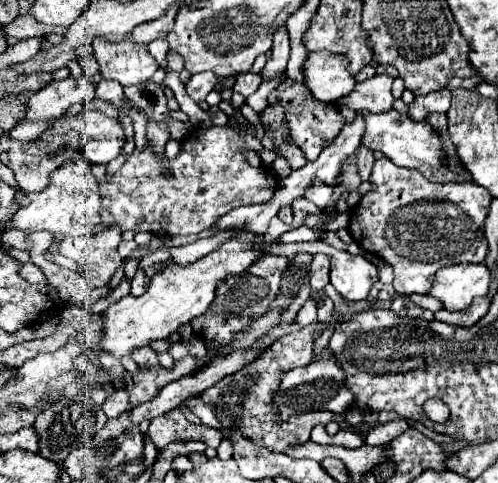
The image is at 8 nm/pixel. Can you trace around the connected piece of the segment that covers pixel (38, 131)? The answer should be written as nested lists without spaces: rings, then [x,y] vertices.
[[[68,77],[64,81],[52,81],[50,85],[46,85],[44,89],[40,89],[38,93],[34,93],[28,101],[28,107],[24,111],[24,117],[16,121],[16,125],[8,131],[8,137],[16,139],[16,141],[36,141],[42,133],[46,133],[54,121],[58,121],[72,103],[88,103],[94,99],[94,89],[96,85],[92,83],[90,77],[80,77],[80,79],[74,79],[74,77]]]

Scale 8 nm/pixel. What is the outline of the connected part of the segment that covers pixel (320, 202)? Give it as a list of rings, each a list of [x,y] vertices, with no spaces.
[[[316,181],[316,185],[312,185],[312,189],[308,189],[308,193],[304,193],[304,197],[308,201],[312,201],[314,205],[318,205],[320,209],[324,209],[324,207],[330,205],[332,193],[334,193],[334,189],[328,189],[328,185]]]

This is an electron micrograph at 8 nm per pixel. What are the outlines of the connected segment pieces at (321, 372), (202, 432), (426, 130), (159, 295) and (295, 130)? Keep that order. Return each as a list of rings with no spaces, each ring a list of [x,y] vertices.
[[[334,357],[312,361],[312,365],[296,367],[284,373],[280,381],[280,389],[276,393],[276,405],[280,405],[282,417],[292,413],[306,413],[306,411],[332,411],[332,413],[346,413],[356,401],[356,395],[350,391],[344,369],[336,363]]]
[[[178,409],[152,419],[148,437],[158,449],[164,449],[172,441],[212,441],[212,447],[218,447],[222,441],[222,433],[218,429],[194,425],[186,421],[186,417]]]
[[[390,109],[386,113],[370,113],[370,111],[358,111],[360,117],[366,123],[364,135],[362,135],[362,145],[372,149],[372,151],[382,151],[390,161],[394,161],[400,167],[412,167],[420,169],[428,181],[436,183],[448,183],[448,181],[470,181],[468,171],[452,173],[450,169],[442,169],[440,161],[446,159],[446,151],[442,149],[438,131],[434,131],[426,121],[414,123],[406,113],[398,113],[396,109]]]
[[[232,239],[188,267],[170,263],[164,271],[152,277],[152,283],[144,295],[128,295],[104,313],[100,349],[92,349],[92,357],[100,359],[102,353],[108,353],[118,361],[124,357],[132,357],[132,351],[136,351],[138,347],[150,347],[150,343],[156,339],[168,339],[184,323],[190,323],[192,319],[204,315],[204,311],[214,299],[216,285],[228,273],[242,273],[252,261],[256,261],[256,257],[260,257],[258,251],[252,251],[252,245],[254,243]]]
[[[288,77],[282,81],[282,85],[276,91],[268,95],[268,103],[280,103],[286,109],[290,137],[304,151],[308,161],[316,161],[320,149],[324,149],[324,145],[328,145],[328,141],[332,141],[332,137],[336,137],[336,133],[340,133],[340,129],[344,127],[344,117],[340,115],[340,109],[334,103],[316,101],[312,93],[308,93],[308,89],[304,89],[300,83]]]

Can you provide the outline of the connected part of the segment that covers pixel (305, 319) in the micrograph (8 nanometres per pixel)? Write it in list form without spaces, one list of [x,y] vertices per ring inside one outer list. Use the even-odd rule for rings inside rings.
[[[308,299],[308,301],[304,303],[304,307],[300,309],[300,313],[298,313],[298,317],[296,317],[296,321],[298,321],[300,327],[306,327],[306,325],[310,325],[312,321],[316,321],[316,307],[318,307],[318,301],[314,301],[314,299]]]

